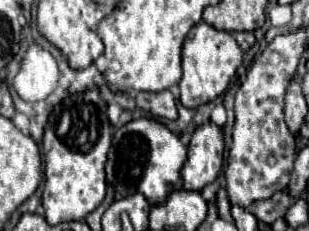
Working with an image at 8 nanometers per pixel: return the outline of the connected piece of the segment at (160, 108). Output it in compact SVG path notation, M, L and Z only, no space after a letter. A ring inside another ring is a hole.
M140 91L134 97L136 105L144 111L148 111L154 117L166 117L166 119L176 119L176 103L170 91L160 91L160 93L150 93L150 91Z

